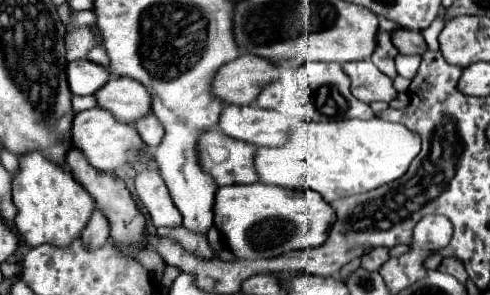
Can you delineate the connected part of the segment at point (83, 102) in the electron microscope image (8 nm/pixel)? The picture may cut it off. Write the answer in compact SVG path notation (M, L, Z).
M89 95L89 97L73 97L73 99L71 99L71 105L73 105L73 111L79 113L79 111L83 111L83 109L95 107L95 97L93 97L93 95Z

